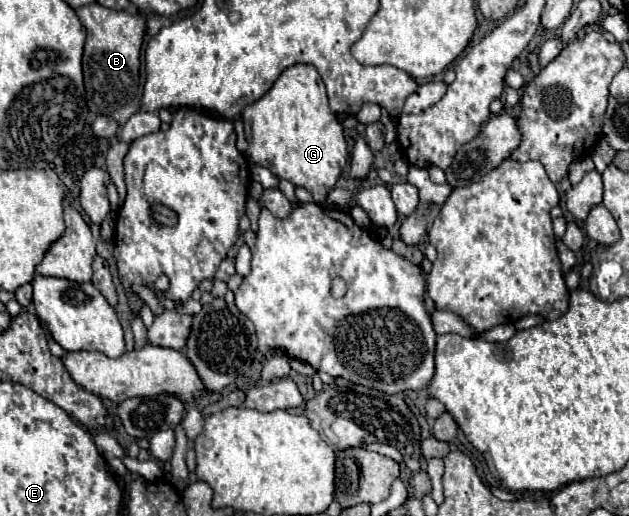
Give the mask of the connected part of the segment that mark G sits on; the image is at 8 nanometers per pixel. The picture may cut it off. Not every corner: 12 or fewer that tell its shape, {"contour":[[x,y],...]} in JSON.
{"contour":[[316,67],[242,111],[248,157],[324,205],[348,161]]}

